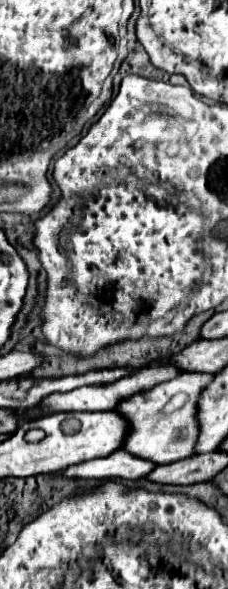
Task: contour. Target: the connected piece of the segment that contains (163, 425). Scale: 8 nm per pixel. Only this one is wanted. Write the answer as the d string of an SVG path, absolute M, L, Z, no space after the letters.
M182 373L182 377L176 377L174 381L158 385L158 389L150 389L150 393L140 393L134 397L134 401L126 401L126 405L118 405L116 411L122 411L126 415L126 421L134 425L130 441L126 441L122 449L156 461L158 465L192 457L196 453L196 443L200 437L200 393L212 383L212 379L212 373Z

